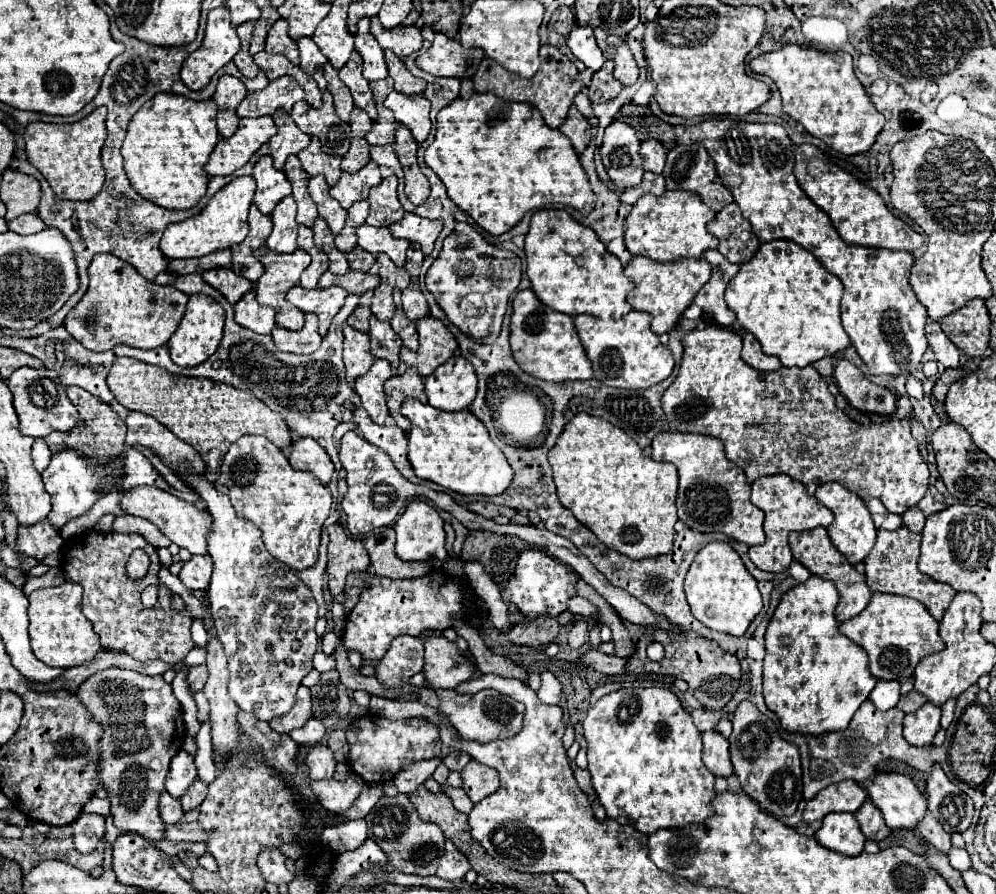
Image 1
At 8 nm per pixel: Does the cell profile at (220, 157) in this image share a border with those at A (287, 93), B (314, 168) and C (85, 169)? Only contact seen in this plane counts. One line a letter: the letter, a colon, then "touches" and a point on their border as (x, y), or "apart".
A: touches (255, 117)
B: apart
C: apart

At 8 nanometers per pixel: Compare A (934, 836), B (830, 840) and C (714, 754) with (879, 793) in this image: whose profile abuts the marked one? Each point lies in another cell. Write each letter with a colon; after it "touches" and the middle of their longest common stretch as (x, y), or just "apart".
A: touches (920, 821)
B: apart
C: apart

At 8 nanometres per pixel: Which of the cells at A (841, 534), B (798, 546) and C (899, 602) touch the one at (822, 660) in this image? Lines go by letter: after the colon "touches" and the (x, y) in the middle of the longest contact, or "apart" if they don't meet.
A: apart
B: touches (836, 589)
C: touches (862, 647)

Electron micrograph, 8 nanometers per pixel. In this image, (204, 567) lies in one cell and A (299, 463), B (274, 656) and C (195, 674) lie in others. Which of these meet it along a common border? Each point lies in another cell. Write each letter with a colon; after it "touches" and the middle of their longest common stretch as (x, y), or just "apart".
A: apart
B: touches (211, 571)
C: apart

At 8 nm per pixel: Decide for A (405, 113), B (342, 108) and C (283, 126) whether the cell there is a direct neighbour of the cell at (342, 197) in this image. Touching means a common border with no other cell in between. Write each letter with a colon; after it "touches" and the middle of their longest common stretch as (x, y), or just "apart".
A: apart
B: apart
C: apart

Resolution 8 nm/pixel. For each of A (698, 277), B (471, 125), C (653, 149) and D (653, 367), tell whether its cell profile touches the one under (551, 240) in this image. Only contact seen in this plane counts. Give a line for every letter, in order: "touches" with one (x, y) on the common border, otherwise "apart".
A: touches (631, 280)
B: touches (551, 207)
C: apart
D: touches (604, 317)

